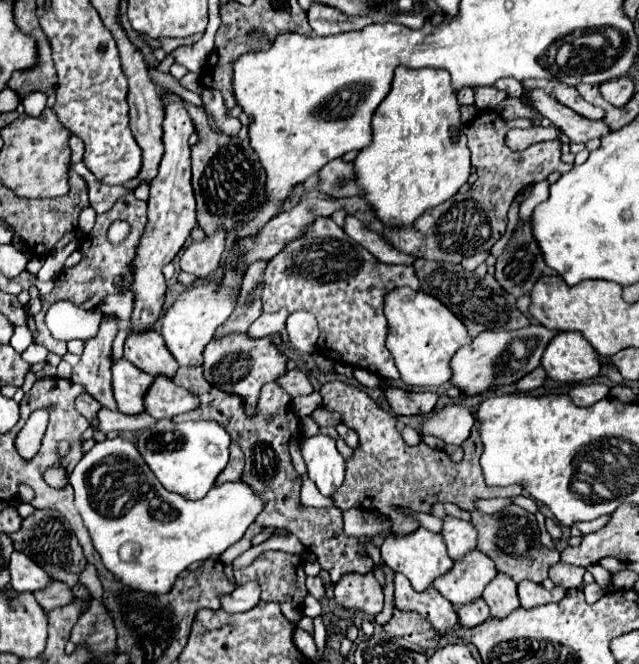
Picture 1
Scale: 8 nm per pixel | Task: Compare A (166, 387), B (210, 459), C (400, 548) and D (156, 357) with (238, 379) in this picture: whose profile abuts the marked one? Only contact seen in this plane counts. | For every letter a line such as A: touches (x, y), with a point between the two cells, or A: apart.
A: apart
B: apart
C: apart
D: apart

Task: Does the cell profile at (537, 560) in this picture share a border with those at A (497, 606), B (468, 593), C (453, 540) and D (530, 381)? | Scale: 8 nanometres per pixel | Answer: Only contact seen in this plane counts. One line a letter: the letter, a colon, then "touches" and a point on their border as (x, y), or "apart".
A: touches (508, 575)
B: touches (488, 557)
C: touches (476, 533)
D: apart

